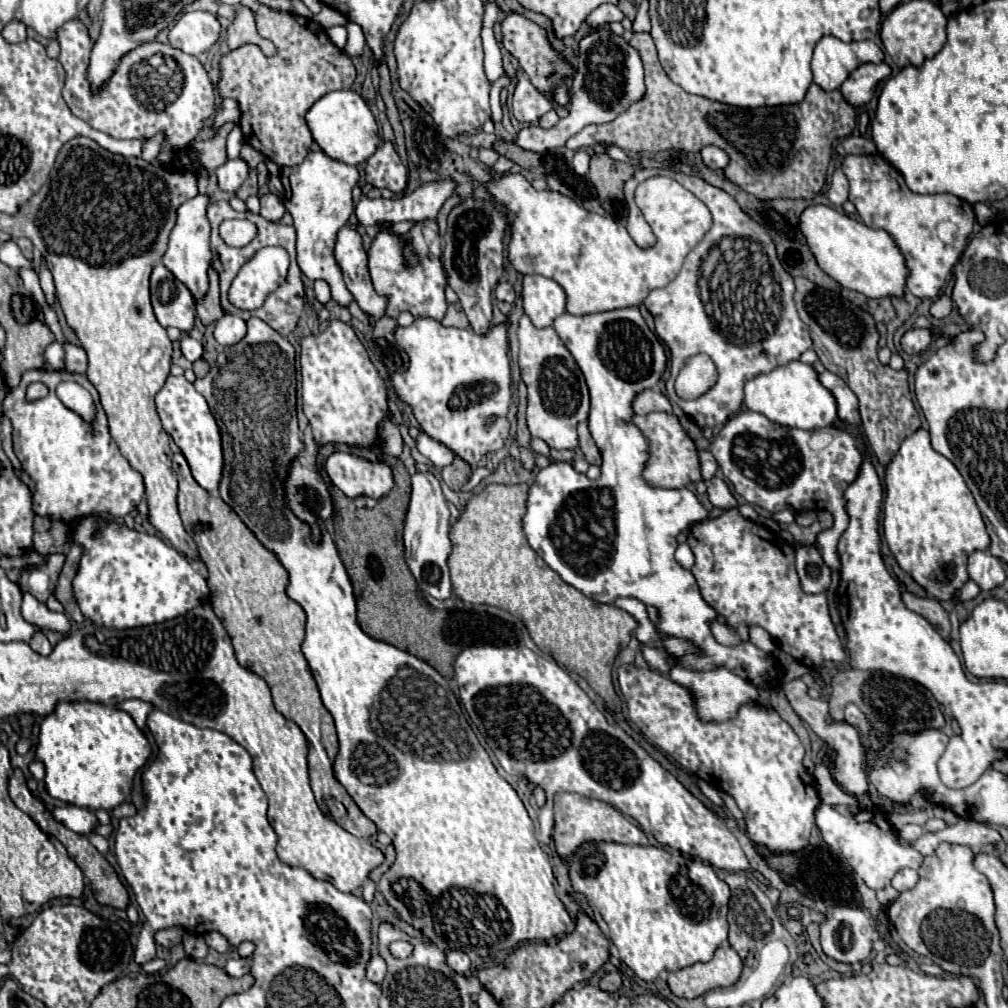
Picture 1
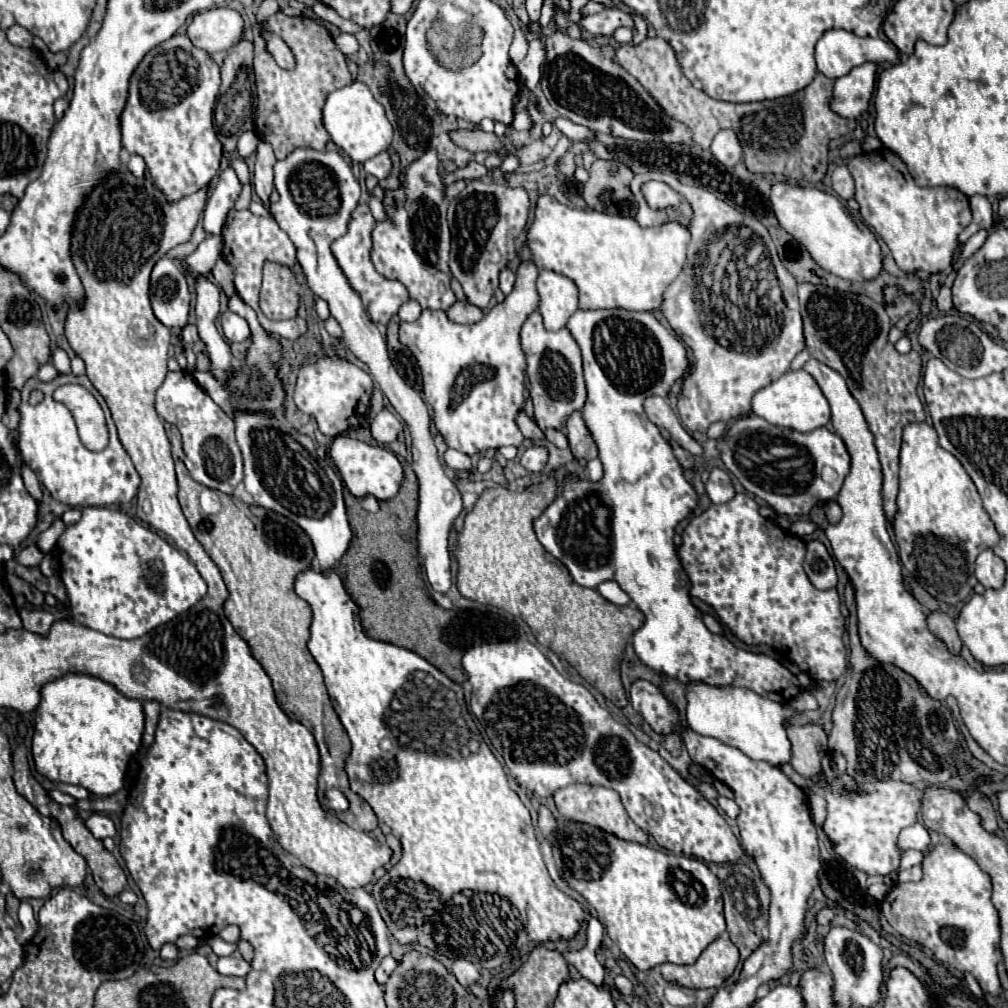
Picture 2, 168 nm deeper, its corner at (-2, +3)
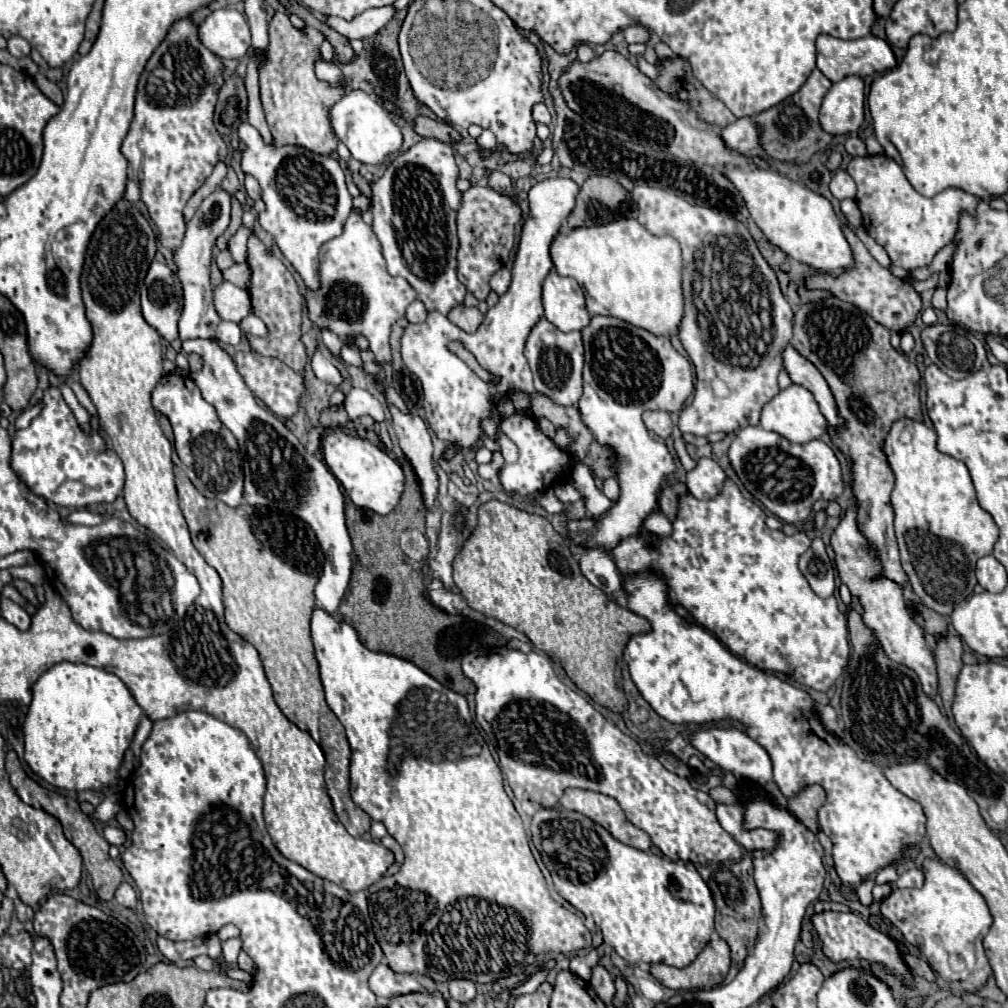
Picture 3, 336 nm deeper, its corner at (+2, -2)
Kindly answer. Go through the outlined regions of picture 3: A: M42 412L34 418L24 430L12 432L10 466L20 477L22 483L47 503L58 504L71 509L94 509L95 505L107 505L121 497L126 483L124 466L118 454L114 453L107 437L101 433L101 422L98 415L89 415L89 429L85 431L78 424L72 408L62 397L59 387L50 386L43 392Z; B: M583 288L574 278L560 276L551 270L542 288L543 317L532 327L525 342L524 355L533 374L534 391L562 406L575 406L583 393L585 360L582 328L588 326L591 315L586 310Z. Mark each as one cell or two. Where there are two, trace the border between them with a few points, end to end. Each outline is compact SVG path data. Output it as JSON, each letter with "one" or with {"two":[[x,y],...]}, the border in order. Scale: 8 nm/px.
{"A":"one","B":{"two":[[543,317],[562,331],[580,331]]}}

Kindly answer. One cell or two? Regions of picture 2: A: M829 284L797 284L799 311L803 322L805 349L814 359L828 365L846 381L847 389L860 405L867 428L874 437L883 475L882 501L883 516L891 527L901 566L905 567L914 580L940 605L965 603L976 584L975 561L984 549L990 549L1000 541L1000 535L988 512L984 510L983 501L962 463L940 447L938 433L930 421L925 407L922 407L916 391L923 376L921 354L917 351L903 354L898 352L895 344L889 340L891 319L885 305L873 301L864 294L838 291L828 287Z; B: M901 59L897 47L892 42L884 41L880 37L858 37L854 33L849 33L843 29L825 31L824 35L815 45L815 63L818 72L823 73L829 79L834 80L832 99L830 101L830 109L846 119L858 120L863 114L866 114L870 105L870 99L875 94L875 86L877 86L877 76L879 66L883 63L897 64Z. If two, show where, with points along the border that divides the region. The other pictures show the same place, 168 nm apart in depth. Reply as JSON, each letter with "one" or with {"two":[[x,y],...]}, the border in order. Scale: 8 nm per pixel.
{"A":{"two":[[926,420],[912,421],[901,431],[901,443],[898,453],[897,510],[891,528]]},"B":{"two":[[879,65],[869,61],[863,62],[852,67],[845,74],[838,76],[834,80]]}}

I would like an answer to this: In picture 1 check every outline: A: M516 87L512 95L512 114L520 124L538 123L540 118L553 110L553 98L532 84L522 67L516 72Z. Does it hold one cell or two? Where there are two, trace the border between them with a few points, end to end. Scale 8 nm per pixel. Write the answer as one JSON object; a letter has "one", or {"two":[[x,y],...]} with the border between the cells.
{"A":"one"}

